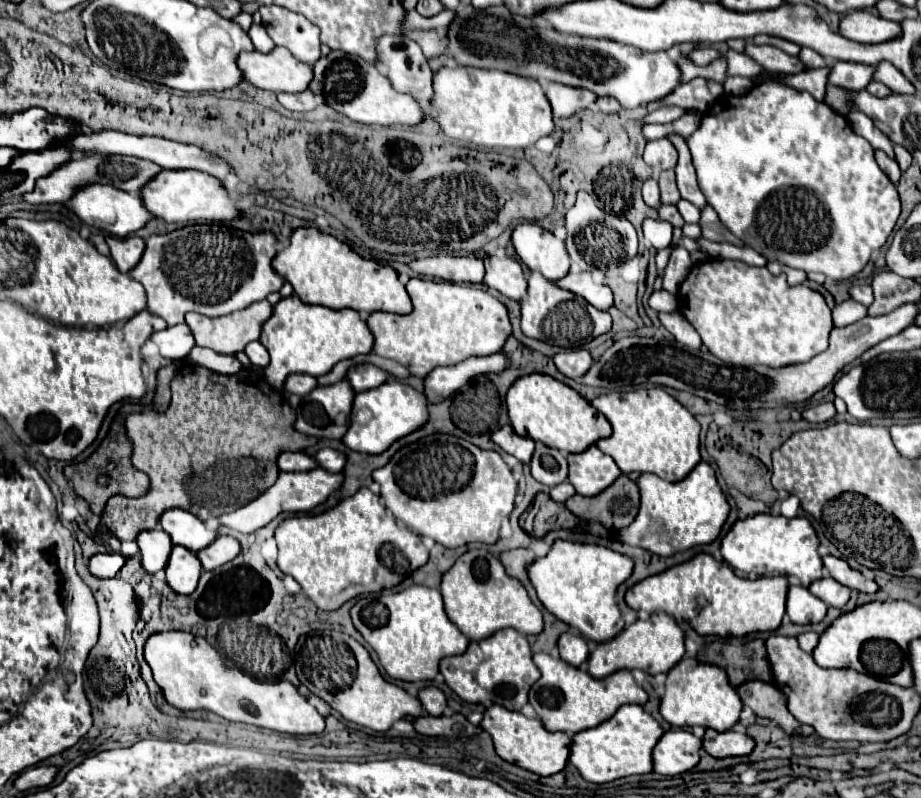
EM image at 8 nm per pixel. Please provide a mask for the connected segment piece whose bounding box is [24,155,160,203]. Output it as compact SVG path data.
M86 155L86 157L76 157L60 167L56 167L50 175L40 177L36 181L34 191L24 195L24 201L28 203L66 203L72 199L72 195L92 183L106 183L112 187L122 187L124 191L130 193L140 193L142 187L154 179L160 173L160 167L156 163L146 163L144 159L134 159L126 155Z

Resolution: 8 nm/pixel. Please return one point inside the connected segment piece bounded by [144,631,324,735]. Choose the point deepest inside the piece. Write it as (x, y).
(190, 672)

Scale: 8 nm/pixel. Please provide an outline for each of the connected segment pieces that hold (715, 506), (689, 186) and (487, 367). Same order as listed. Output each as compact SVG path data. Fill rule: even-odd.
M700 461L688 473L688 477L676 483L662 481L654 473L642 473L636 483L640 489L640 511L632 525L618 531L620 541L668 557L678 551L686 551L694 545L712 543L718 537L728 517L730 505L718 487L714 469L708 463Z
M666 135L666 139L676 147L678 151L678 165L676 165L676 183L678 183L678 189L680 189L680 195L682 199L694 203L696 207L704 207L706 205L706 199L696 183L696 171L694 171L694 165L692 165L692 155L690 155L690 149L688 149L688 143L682 135Z
M496 353L490 357L474 357L466 359L454 367L436 367L424 377L424 395L430 403L440 403L466 385L470 379L478 375L498 373L508 365L506 357Z

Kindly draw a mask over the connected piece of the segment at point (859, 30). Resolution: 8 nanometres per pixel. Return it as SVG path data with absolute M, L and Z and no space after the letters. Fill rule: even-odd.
M854 11L842 19L840 33L850 41L874 45L898 39L902 35L902 27L900 23L886 21L870 11Z

